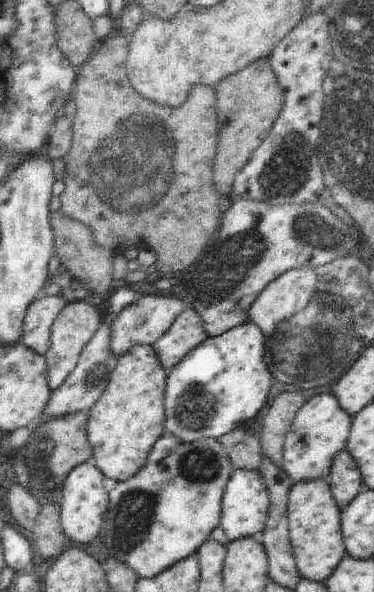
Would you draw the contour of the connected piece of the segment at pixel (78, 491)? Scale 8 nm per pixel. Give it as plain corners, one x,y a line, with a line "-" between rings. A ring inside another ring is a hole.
83,462
69,473
64,481
60,503
60,524
63,533
75,543
91,543
100,535
103,516
108,511
109,496
103,486
103,472
89,463

